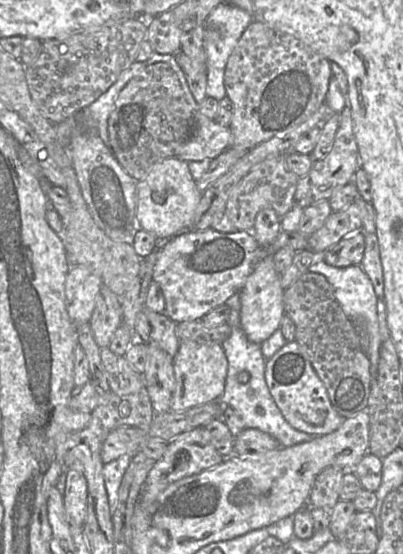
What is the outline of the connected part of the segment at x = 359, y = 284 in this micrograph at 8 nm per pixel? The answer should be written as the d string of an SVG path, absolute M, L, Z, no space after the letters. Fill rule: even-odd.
M323 259L312 263L309 271L323 275L333 287L335 298L346 316L356 325L364 336L364 350L370 359L370 373L377 376L382 339L378 320L378 297L373 284L360 265L338 268L328 265Z

